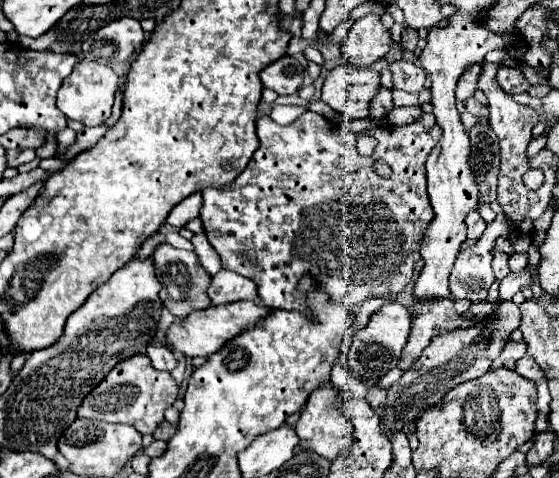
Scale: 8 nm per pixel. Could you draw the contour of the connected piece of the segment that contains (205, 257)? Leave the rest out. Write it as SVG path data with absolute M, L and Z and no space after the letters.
M203 233L195 235L191 239L191 243L195 245L195 253L199 257L199 263L209 271L209 273L217 273L221 271L221 261L219 261L219 255L215 255L215 249L207 243L207 237Z

